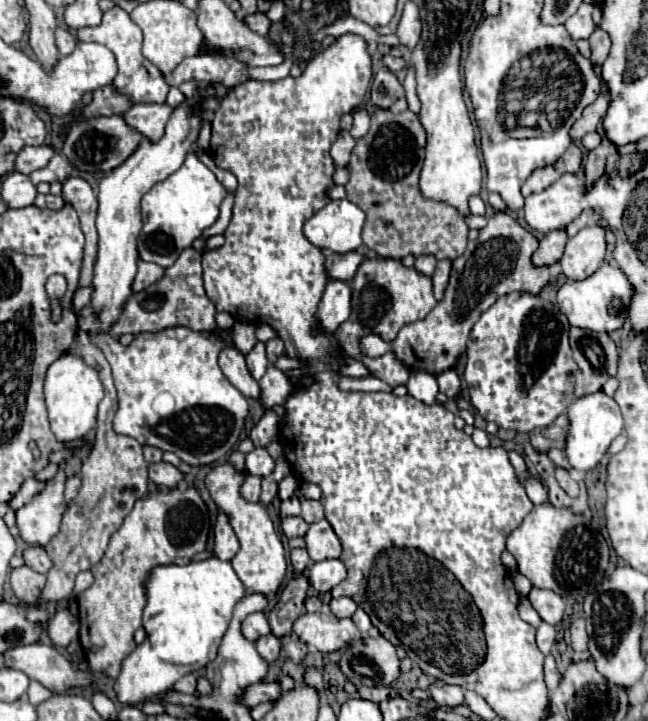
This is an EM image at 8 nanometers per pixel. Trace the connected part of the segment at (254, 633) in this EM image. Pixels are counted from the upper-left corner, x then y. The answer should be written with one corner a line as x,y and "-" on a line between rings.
253,612
241,622
241,634
251,642
257,642
257,638
261,638
261,636
265,636
269,632
271,632
269,622
267,622
263,612

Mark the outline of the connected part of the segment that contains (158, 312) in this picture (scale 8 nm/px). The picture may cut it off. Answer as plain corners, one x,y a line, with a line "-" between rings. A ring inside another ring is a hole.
185,248
177,262
165,270
165,276
151,284
149,288
131,294
125,302
119,320
111,326
111,336
119,338
121,334
141,334
141,332
161,332
175,326
185,326
191,330
215,330
215,306
209,302
203,290
201,278
201,252

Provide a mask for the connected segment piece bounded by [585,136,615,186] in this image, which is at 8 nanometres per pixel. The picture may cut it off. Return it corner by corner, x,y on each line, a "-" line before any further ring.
603,136
601,144
599,144
595,150
589,152
589,156
587,156
587,164
585,164
585,178
587,178
589,186
591,186
591,184
605,172
607,156
609,156
609,152
611,152
613,148
615,148
615,144
613,144
607,136

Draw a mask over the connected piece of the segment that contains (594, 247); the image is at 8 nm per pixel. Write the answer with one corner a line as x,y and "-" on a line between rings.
585,226
573,238
567,240
565,254
559,260
563,274
569,280
585,280
591,276
605,258
605,228

